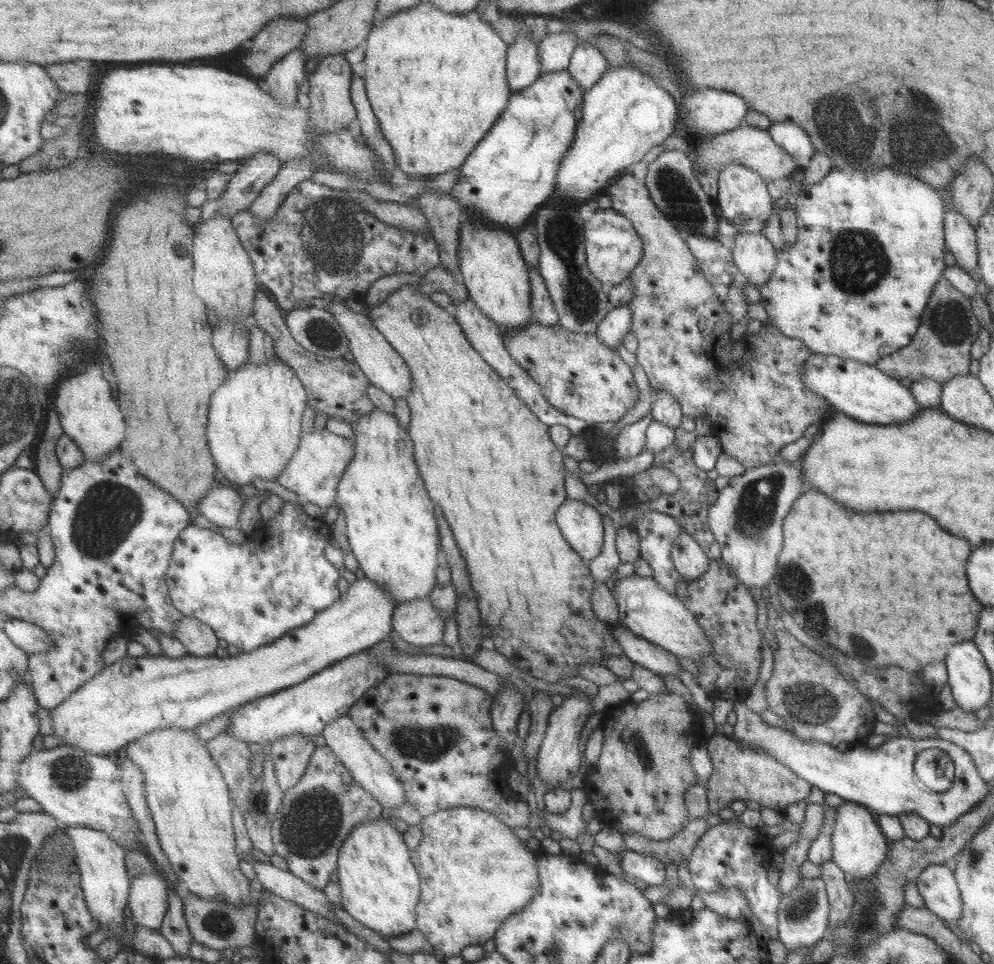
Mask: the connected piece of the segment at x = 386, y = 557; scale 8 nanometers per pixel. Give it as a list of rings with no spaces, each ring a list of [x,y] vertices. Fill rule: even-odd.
[[[380,407],[376,411],[364,415],[364,419],[354,427],[357,442],[358,452],[356,458],[352,461],[352,466],[348,467],[348,471],[344,473],[344,478],[340,483],[340,506],[345,511],[348,524],[348,536],[351,548],[358,556],[361,562],[361,568],[366,573],[366,577],[374,580],[384,589],[388,589],[390,593],[394,593],[394,597],[398,599],[398,604],[414,601],[416,599],[424,599],[430,597],[436,590],[438,585],[438,571],[442,564],[443,544],[441,543],[441,530],[439,525],[438,512],[436,512],[435,500],[431,497],[428,490],[427,481],[424,478],[423,472],[417,460],[417,450],[415,441],[411,436],[410,430],[406,429],[400,422],[399,416],[394,413],[388,413]]]

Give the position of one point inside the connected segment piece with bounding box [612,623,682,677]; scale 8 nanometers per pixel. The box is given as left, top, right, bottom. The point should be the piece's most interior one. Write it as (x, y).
(653, 657)

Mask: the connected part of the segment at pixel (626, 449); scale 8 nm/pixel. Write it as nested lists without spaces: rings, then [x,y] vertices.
[[[648,413],[638,422],[628,424],[616,432],[616,458],[634,458],[644,451],[647,443],[647,429],[652,421],[652,413]]]

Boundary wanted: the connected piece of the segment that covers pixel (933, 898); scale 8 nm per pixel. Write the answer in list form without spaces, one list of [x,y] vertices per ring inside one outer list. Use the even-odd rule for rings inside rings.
[[[927,866],[916,884],[929,912],[946,923],[959,922],[963,912],[962,897],[950,867]]]

